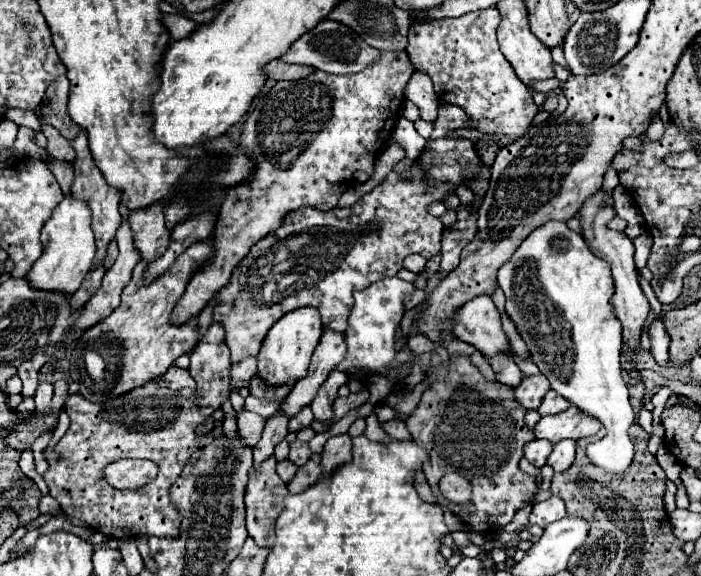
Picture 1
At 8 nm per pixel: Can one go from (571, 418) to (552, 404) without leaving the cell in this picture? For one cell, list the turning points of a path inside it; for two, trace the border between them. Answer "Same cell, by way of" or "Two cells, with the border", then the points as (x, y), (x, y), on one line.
Two cells, with the border (541, 418), (545, 416), (563, 413), (564, 411), (566, 411), (566, 409), (570, 408), (571, 404)

